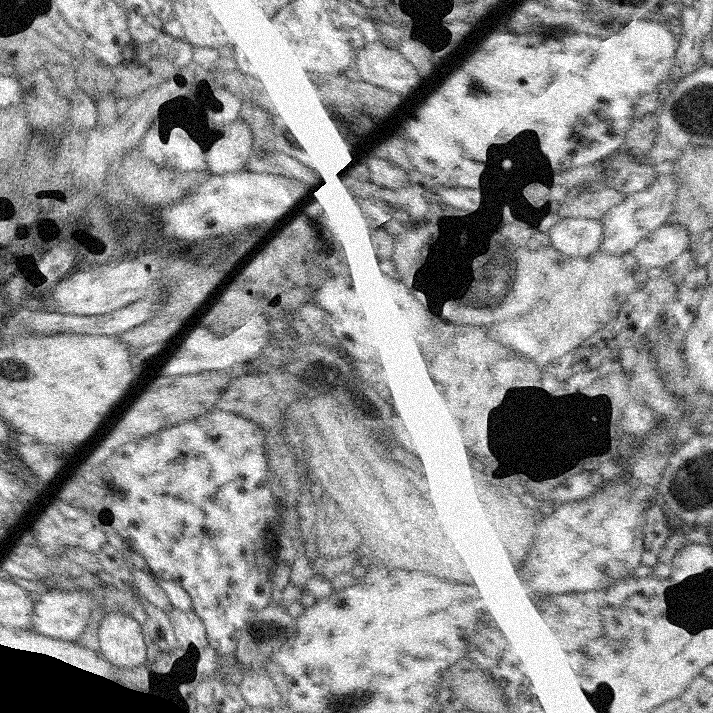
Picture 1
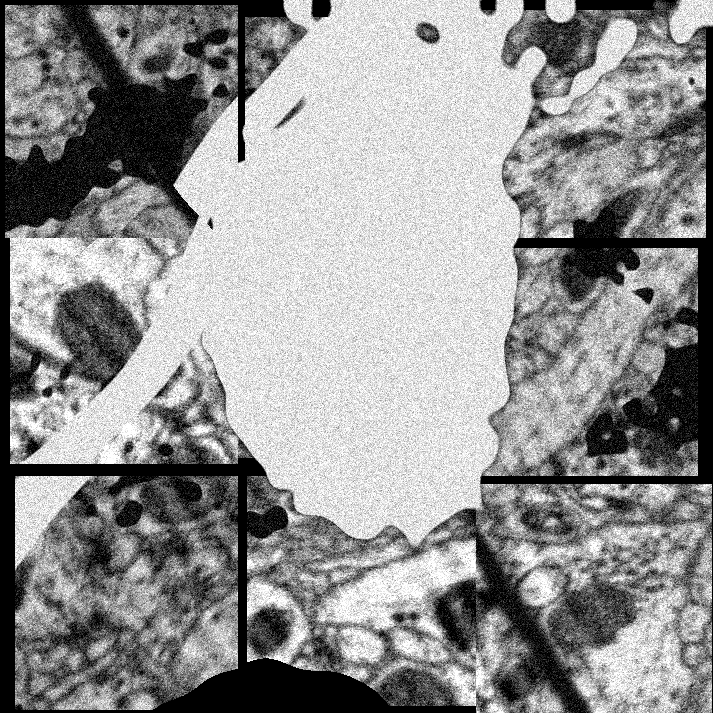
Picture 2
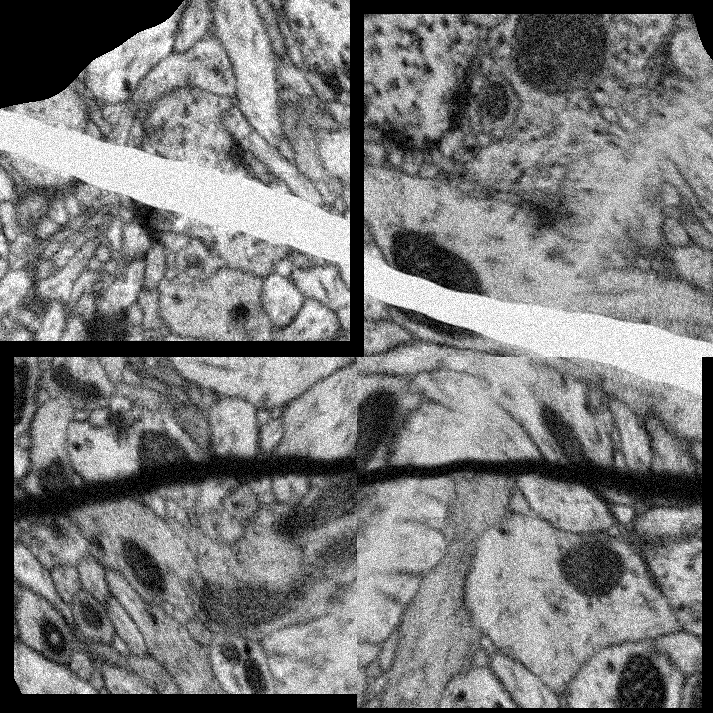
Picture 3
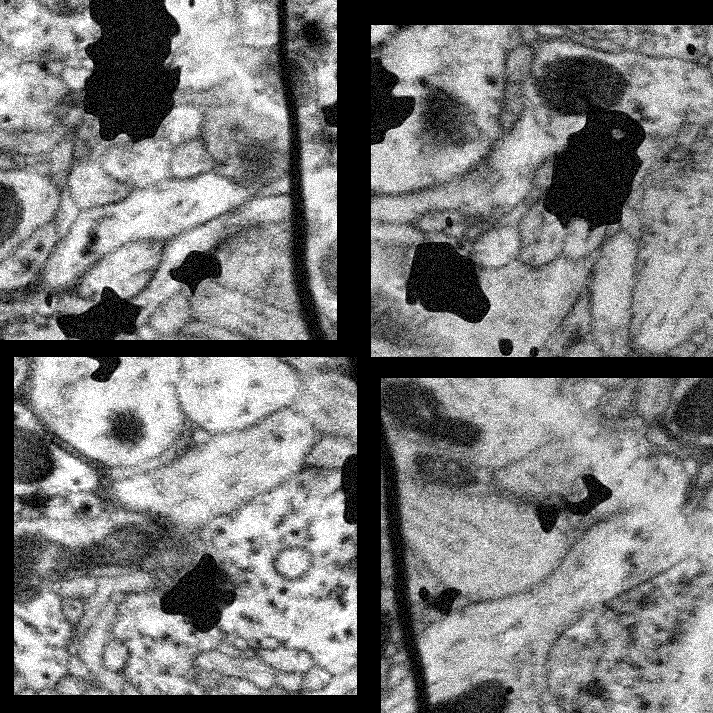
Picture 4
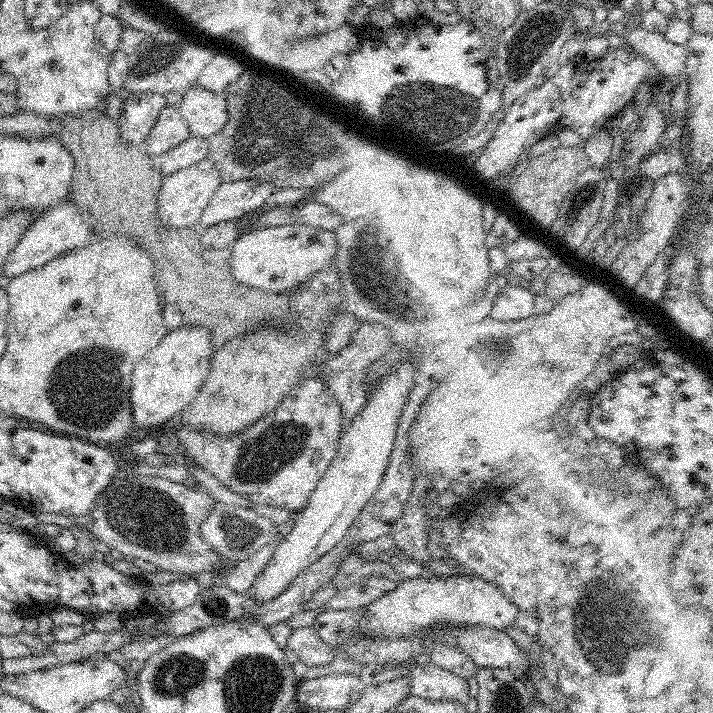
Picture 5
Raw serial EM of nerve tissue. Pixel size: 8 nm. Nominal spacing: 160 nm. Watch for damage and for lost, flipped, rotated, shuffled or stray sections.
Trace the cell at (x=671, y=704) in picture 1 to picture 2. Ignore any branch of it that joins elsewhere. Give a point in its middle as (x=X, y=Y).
(x=695, y=617)

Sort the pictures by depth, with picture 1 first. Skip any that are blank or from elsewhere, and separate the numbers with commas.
1, 4, 2, 5, 3

